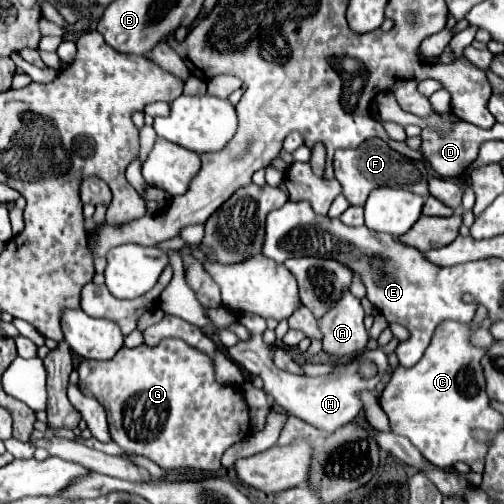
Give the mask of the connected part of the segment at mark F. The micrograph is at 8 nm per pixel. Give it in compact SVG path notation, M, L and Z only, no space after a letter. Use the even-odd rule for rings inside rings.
M368 138L358 148L352 150L336 150L334 154L334 176L342 184L342 194L350 204L364 206L368 194L374 188L390 186L390 188L408 188L418 196L428 196L428 164L424 160L408 160L396 150L392 150L380 138Z

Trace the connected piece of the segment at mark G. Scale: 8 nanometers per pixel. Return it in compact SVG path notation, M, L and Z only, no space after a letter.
M168 338L168 340L162 340L162 344L158 346L136 346L136 348L122 348L112 360L106 360L106 362L96 362L96 360L84 360L80 362L78 366L78 376L80 376L80 382L78 382L78 388L82 390L82 394L86 396L92 396L96 398L106 414L108 414L108 428L110 428L110 436L112 440L124 450L124 452L132 452L132 454L138 454L138 456L144 456L148 460L152 460L154 464L158 464L160 468L164 470L172 470L172 468L200 468L200 470L218 470L220 468L220 458L222 454L236 442L244 440L246 438L246 428L248 428L248 434L250 434L250 424L248 424L248 408L244 404L244 396L232 388L232 386L222 386L216 382L216 372L214 372L214 362L208 354L204 354L202 350L196 350L196 348L190 348L186 342L182 340L174 340L174 338Z

